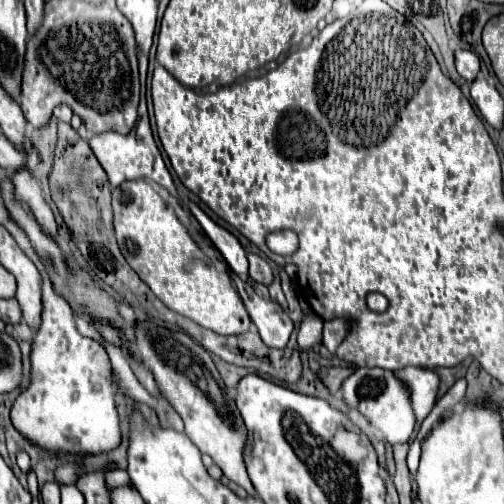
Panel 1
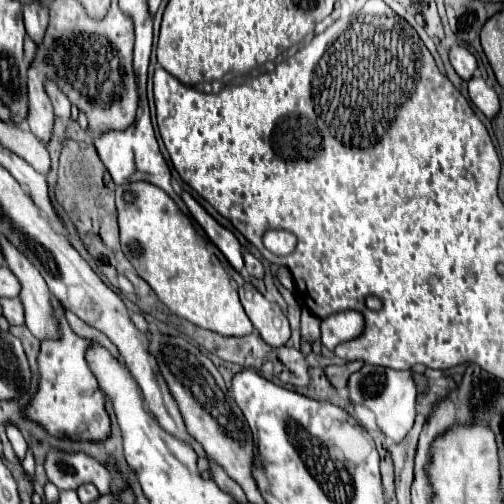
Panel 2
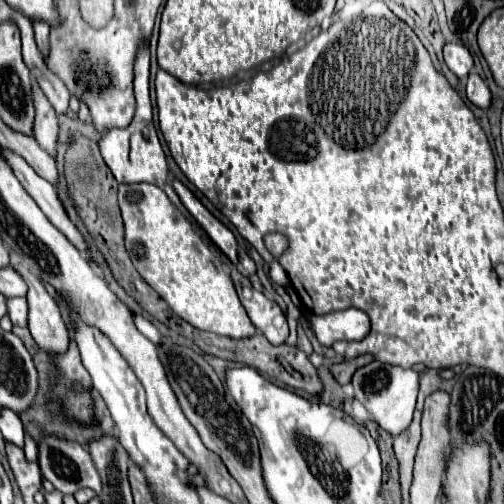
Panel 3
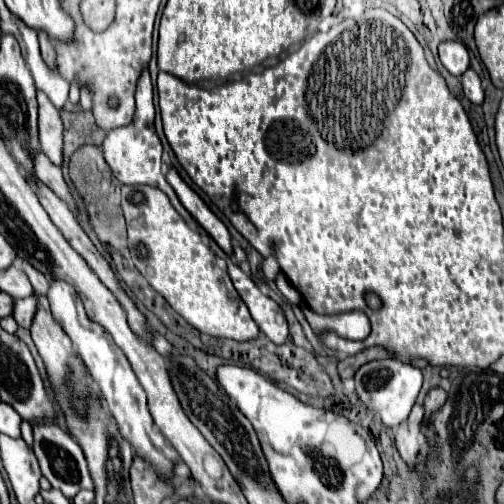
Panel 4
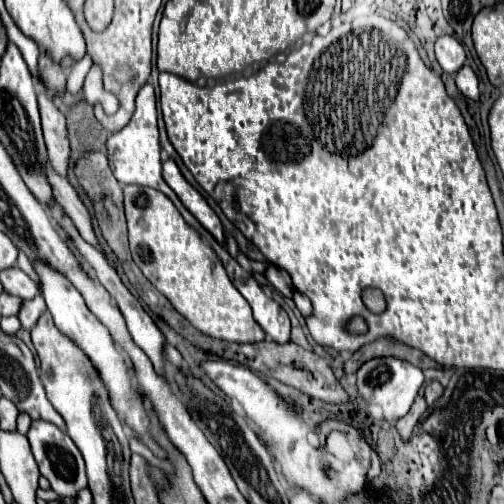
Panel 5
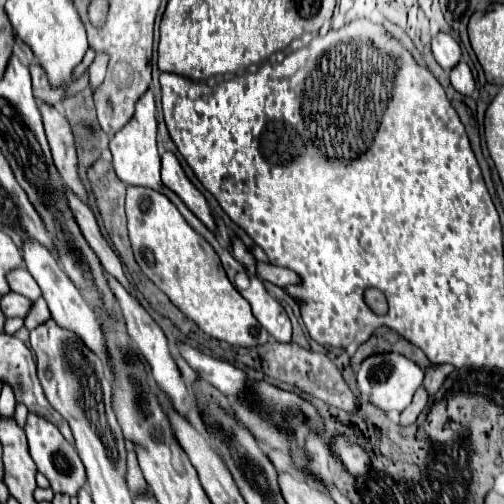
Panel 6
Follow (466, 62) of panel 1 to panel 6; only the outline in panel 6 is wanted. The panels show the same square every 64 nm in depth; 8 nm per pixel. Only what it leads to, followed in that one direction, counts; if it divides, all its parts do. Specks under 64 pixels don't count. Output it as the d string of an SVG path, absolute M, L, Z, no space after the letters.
M442 32L432 40L432 54L446 72L450 72L460 62L462 56L460 44L450 34L442 34Z

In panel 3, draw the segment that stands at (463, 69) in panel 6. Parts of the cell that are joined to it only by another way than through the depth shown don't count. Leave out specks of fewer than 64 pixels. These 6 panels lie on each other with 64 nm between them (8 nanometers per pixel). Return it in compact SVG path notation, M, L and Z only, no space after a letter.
M470 72L470 76L468 76L466 94L468 94L468 100L472 104L476 104L478 108L482 108L482 110L488 110L490 104L492 104L490 88L484 84L484 80L476 72Z

